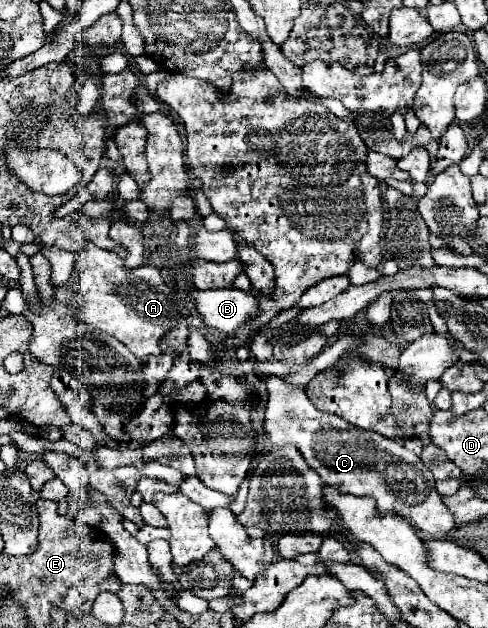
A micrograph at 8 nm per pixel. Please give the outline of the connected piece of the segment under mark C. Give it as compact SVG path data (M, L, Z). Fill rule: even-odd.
M266 375L262 381L268 389L264 429L270 441L278 447L288 443L296 445L306 463L326 485L334 485L336 489L358 497L374 497L378 513L398 513L398 517L406 517L406 521L418 527L424 537L442 539L454 527L450 511L434 489L430 469L424 467L420 457L404 449L402 443L374 431L356 429L338 415L322 413L306 397L304 389L288 385L276 375Z

